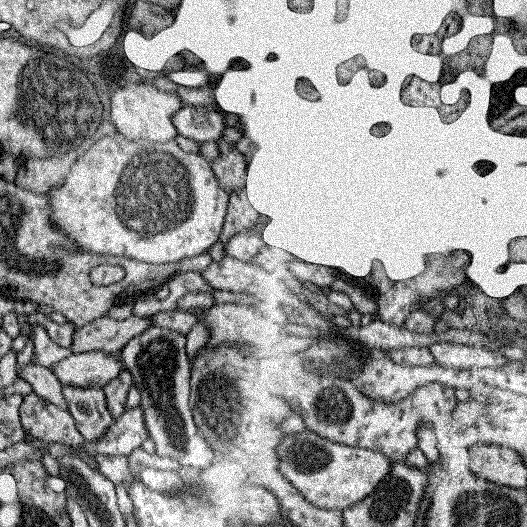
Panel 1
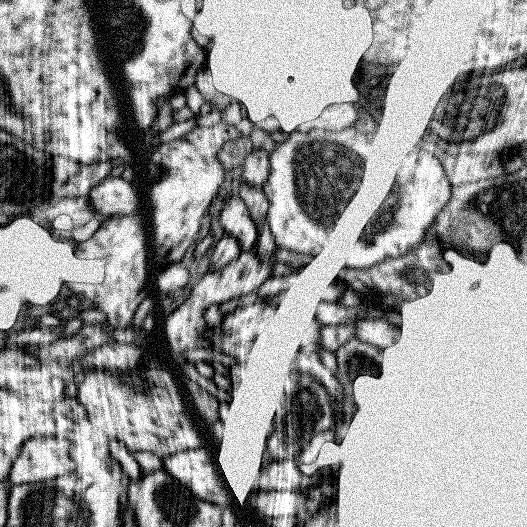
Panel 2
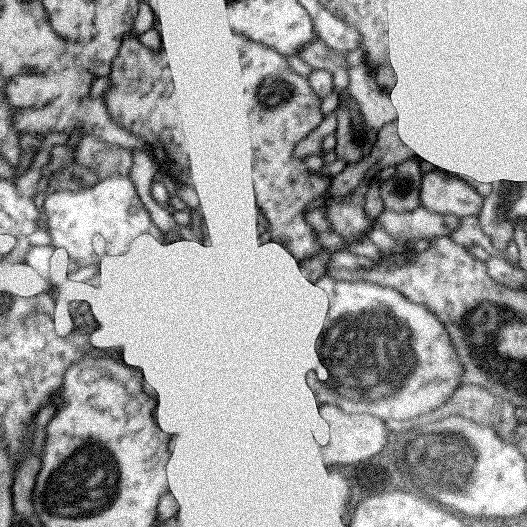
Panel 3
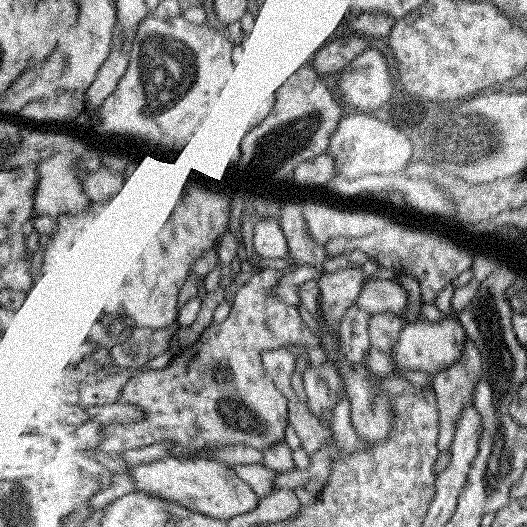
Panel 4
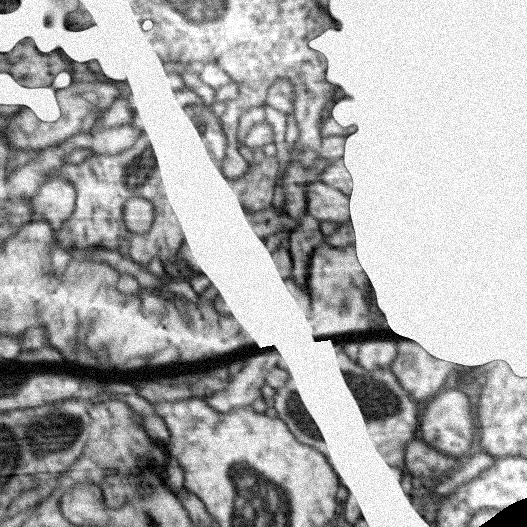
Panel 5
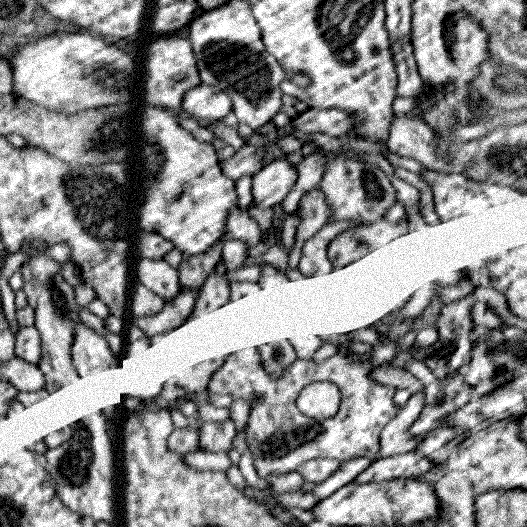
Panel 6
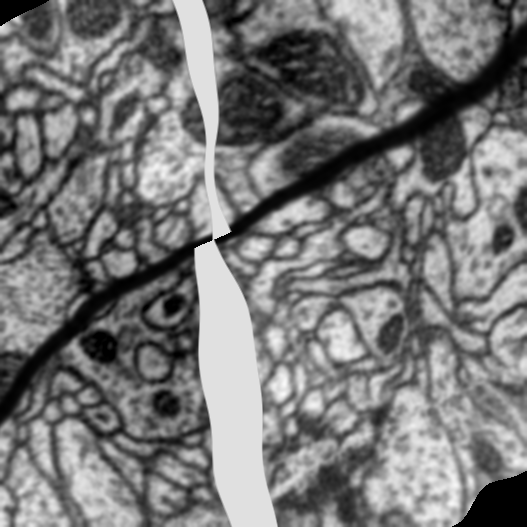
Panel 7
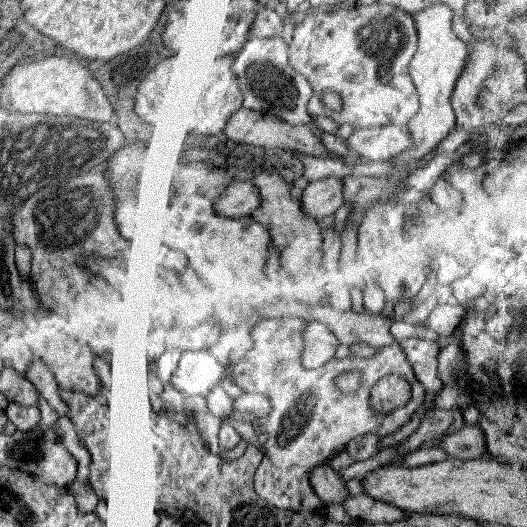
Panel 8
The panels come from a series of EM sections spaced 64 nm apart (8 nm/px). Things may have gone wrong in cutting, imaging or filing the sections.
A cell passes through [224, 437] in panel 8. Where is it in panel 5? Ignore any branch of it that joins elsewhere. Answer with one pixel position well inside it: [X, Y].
[278, 96]

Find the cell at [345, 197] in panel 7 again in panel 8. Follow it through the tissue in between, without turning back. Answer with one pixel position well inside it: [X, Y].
[239, 201]

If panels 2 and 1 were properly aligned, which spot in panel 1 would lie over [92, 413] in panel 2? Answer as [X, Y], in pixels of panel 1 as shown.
[445, 417]

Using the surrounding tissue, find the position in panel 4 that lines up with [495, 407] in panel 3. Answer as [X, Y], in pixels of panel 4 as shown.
[512, 201]

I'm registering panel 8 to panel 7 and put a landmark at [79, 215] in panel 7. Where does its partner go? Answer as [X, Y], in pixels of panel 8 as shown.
[85, 372]

